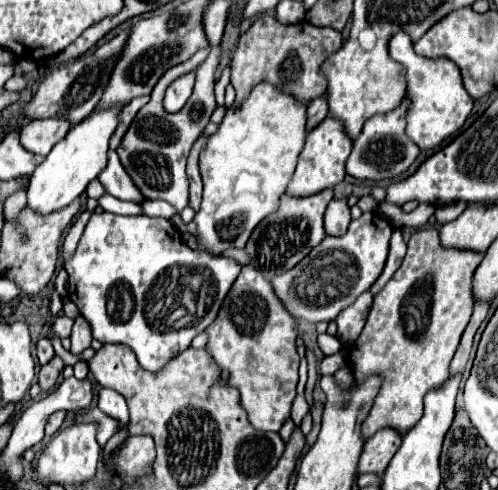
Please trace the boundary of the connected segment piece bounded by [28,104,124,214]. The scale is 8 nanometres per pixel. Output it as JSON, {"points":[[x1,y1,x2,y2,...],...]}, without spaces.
{"points":[[116,104,112,108,92,112,80,124,72,126,68,134,44,158,44,162,36,166,28,184,28,206,32,206,32,210,38,214,50,214,68,206,104,170,108,160,108,144,118,126,118,114,122,108,124,104]]}

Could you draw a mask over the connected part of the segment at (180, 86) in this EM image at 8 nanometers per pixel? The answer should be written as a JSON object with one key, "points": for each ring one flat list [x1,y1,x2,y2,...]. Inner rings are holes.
{"points":[[194,72,174,80,168,90,166,90,166,96,164,96,164,110,166,112,178,112,186,100,188,100,188,94,192,94,192,86,194,86]]}

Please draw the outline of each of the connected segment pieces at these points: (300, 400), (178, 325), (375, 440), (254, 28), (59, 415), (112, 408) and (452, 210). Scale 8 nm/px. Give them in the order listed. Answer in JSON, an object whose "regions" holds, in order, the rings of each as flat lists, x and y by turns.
{"regions":[[[298,394,296,400,294,400,294,404,292,404,292,420,294,420,294,424,300,427,302,418,304,418,308,412,310,412,310,406,308,406,308,402,306,402,306,396,304,396,304,394]],[[94,212,90,216,76,252,64,262,64,268,70,276,68,296,78,306,80,314,84,310,84,318,92,326,92,336,102,344,124,344,132,348,138,364,154,374,184,352,190,342,216,320,228,288,240,274,240,266,232,258,190,250,180,242,180,232,172,222,164,218,118,216,110,212]],[[394,428,378,430,372,438,366,440,364,452,360,456,358,470,360,472,382,474,382,470,386,470,392,456,400,448,400,444,402,444,402,436,400,436,398,430,394,430]],[[260,16,238,40,230,62,230,84,236,90,236,104,244,102,258,82,278,84,282,92,294,94,300,102,312,102,326,92,328,80,320,72,322,62,342,46,342,34,332,28,316,28,310,22,282,24,274,16]],[[56,412,56,414,52,414,52,416,48,418,46,436,52,436,52,434,56,434,56,432,60,430,60,426,62,426,62,422,64,422,64,416,66,416,66,412]],[[102,388,98,394,98,406,118,422,118,430,122,430,128,424,128,406,126,406,122,394]],[[454,202,454,204,446,204,446,206,440,206,436,208,436,220,438,224,446,224,446,222,452,222,456,220,464,210,466,210,466,202]]]}

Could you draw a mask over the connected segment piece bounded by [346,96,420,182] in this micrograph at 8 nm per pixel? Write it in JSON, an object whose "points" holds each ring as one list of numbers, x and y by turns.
{"points":[[408,96,402,98,400,106,388,114,382,116,372,116,358,138,354,140,352,152,346,160,346,174,356,178,356,180,394,180,396,176,404,174,414,160,420,154,420,148,406,136,406,112,408,112]]}

